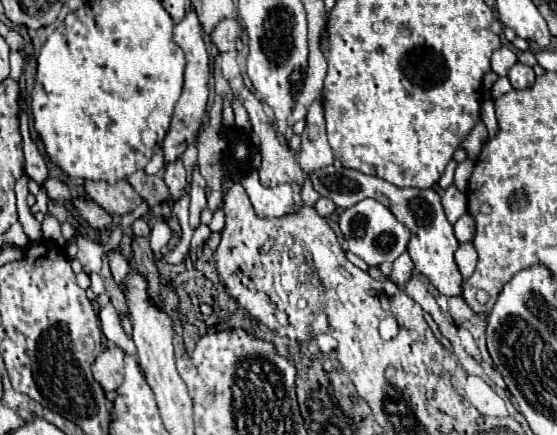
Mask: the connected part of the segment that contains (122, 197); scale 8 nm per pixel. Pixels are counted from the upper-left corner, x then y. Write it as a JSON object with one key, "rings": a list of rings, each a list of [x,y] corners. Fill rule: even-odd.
{"rings":[[[85,181],[85,193],[111,215],[127,215],[143,203],[127,181],[117,181],[115,185],[107,181]]]}

